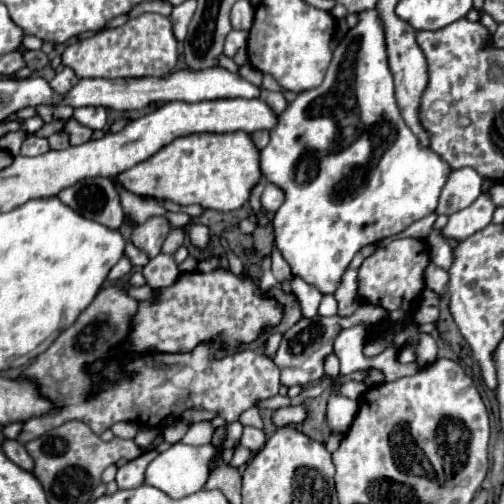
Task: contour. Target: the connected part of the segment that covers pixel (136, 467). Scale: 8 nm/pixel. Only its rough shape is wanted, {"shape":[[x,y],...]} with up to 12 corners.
{"shape":[[144,451],[118,469],[120,489],[140,487],[144,467],[156,457],[156,451]]}

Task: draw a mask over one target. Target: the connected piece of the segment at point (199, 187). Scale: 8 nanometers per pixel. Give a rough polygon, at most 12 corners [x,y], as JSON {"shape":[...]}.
{"shape":[[244,131],[174,139],[118,175],[134,195],[234,211],[262,181]]}

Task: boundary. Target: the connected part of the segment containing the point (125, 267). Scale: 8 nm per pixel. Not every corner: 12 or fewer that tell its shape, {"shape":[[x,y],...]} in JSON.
{"shape":[[126,257],[112,267],[108,281],[126,279],[132,271]]}

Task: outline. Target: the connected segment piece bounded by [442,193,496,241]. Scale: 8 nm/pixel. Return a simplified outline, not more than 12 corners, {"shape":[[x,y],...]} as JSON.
{"shape":[[482,193],[450,215],[446,239],[464,241],[492,221],[496,205]]}

